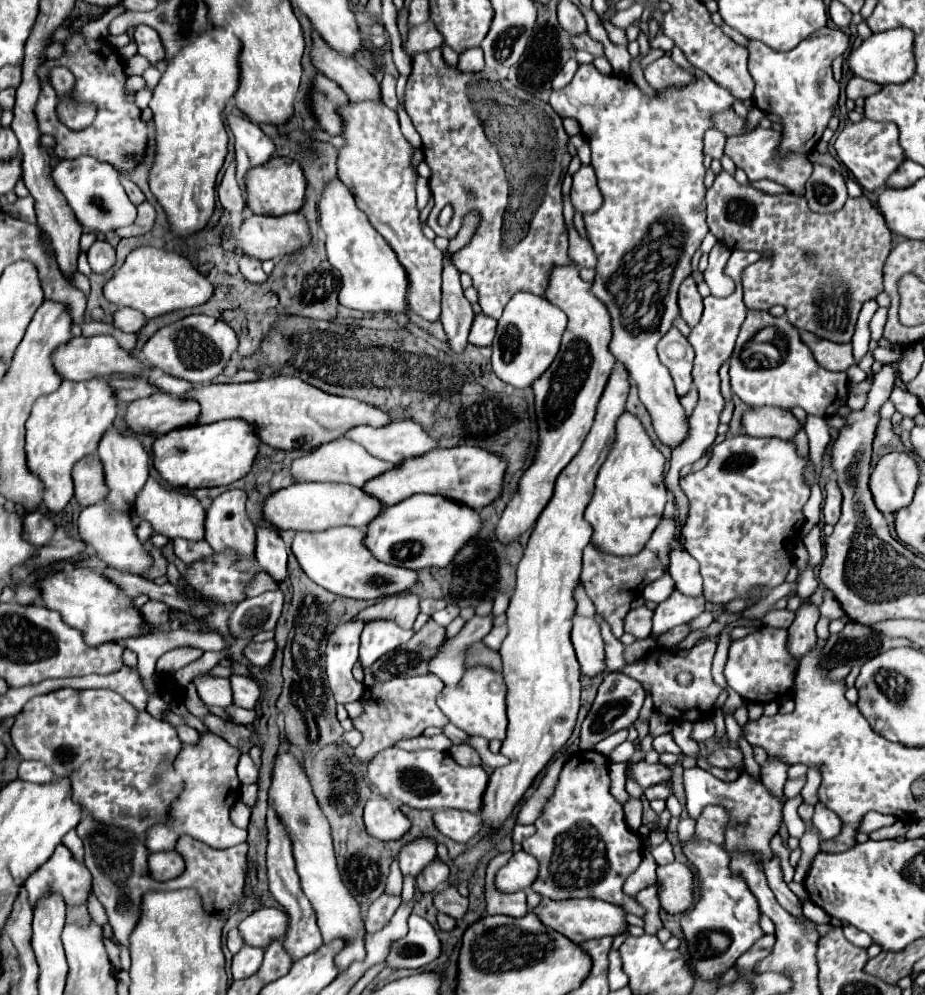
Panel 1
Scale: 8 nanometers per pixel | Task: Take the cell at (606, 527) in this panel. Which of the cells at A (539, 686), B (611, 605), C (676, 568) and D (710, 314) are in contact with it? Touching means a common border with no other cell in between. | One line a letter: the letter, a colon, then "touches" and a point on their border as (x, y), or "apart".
A: touches (596, 477)
B: touches (630, 555)
C: apart
D: touches (665, 484)

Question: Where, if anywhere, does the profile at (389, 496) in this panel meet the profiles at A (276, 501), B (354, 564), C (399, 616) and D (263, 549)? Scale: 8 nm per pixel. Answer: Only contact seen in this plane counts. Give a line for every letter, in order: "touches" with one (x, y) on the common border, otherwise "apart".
A: touches (374, 495)
B: apart
C: apart
D: apart

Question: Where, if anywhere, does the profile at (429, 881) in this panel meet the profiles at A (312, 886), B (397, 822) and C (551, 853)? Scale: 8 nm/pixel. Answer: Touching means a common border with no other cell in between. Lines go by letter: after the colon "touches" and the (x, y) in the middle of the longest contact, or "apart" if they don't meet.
A: apart
B: apart
C: apart

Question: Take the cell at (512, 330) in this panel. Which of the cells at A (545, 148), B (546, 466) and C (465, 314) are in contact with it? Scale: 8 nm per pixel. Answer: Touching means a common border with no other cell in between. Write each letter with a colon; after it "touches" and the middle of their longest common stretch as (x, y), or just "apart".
A: touches (516, 293)
B: touches (561, 336)
C: apart

